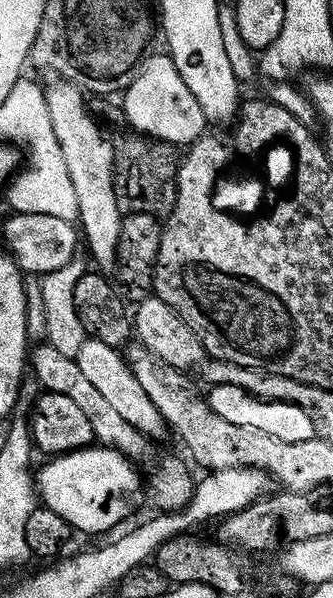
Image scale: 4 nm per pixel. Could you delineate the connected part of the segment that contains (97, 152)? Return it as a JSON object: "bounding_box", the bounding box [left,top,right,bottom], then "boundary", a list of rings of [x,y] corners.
{"bounding_box":[45,79,121,270],"boundary":[[[60,79],[45,89],[47,111],[51,111],[51,127],[55,127],[55,139],[59,139],[59,151],[63,151],[63,163],[67,163],[67,175],[75,186],[75,197],[79,199],[79,227],[83,239],[89,243],[89,253],[100,270],[108,270],[117,259],[117,244],[121,230],[121,213],[115,199],[113,186],[113,143],[97,126],[95,118],[85,106],[86,94]]]}

